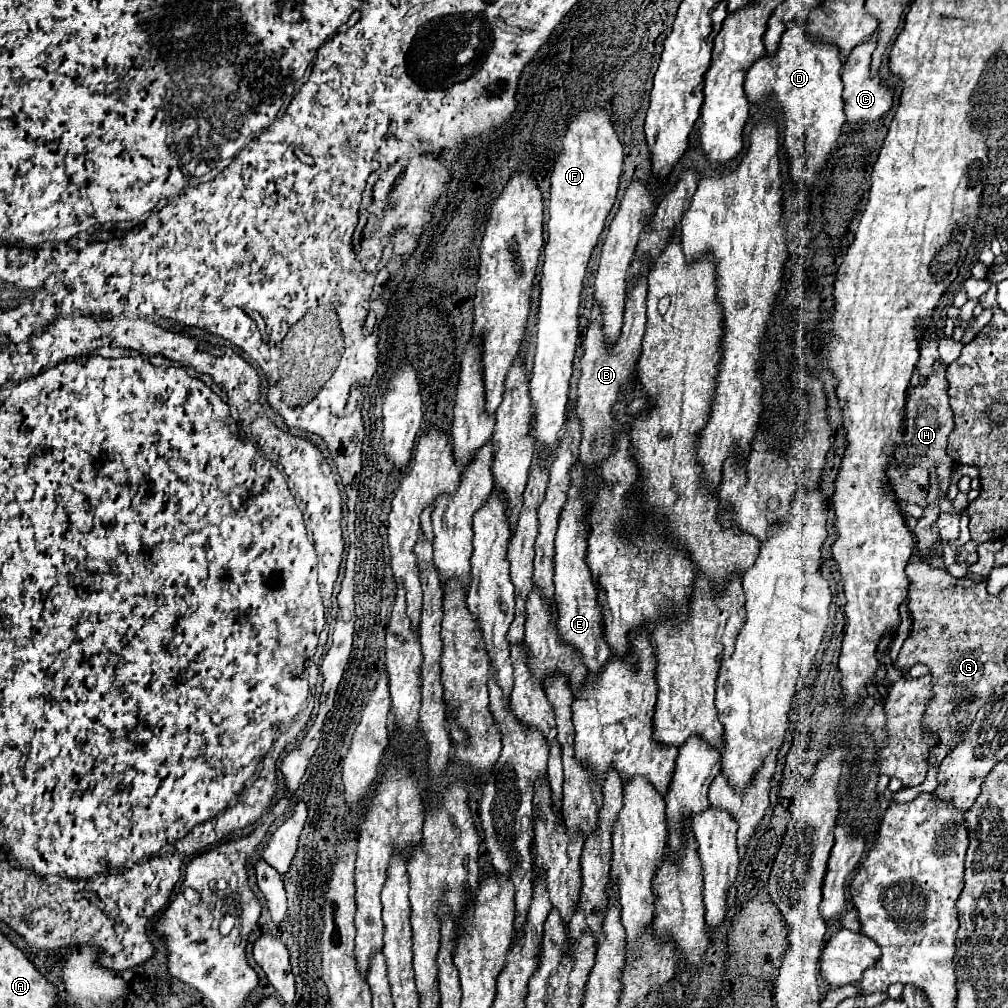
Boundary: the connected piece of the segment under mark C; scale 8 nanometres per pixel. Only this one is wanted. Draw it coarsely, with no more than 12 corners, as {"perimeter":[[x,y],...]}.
{"perimeter":[[875,37],[843,71],[847,123],[879,123],[893,91],[871,77]]}

